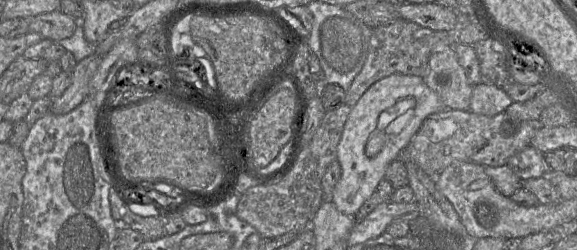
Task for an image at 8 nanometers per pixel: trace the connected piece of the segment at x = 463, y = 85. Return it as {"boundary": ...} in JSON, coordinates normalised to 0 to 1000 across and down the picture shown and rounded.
{"boundary":[[[757,176],[745,224],[737,332],[764,396],[773,436],[811,440],[820,344],[811,332],[804,276],[794,252],[787,176]]]}

